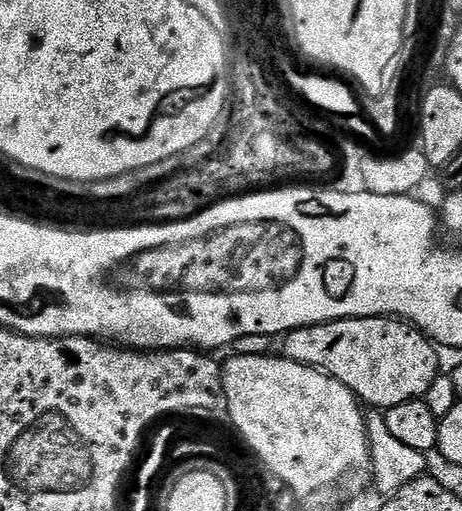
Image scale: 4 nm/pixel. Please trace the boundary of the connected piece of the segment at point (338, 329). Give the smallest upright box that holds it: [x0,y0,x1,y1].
[282,316,441,412]

